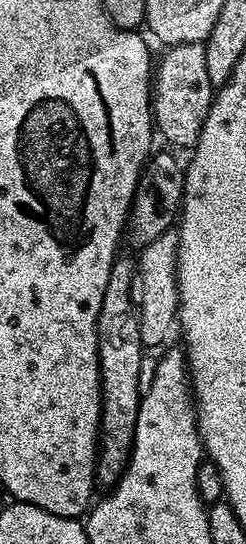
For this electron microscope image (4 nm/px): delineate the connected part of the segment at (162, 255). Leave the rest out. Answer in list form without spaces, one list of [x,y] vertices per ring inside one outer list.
[[[168,230],[159,238],[141,246],[135,262],[138,282],[138,326],[140,339],[145,348],[162,344],[170,329],[173,330],[178,314],[178,235],[175,230]]]

